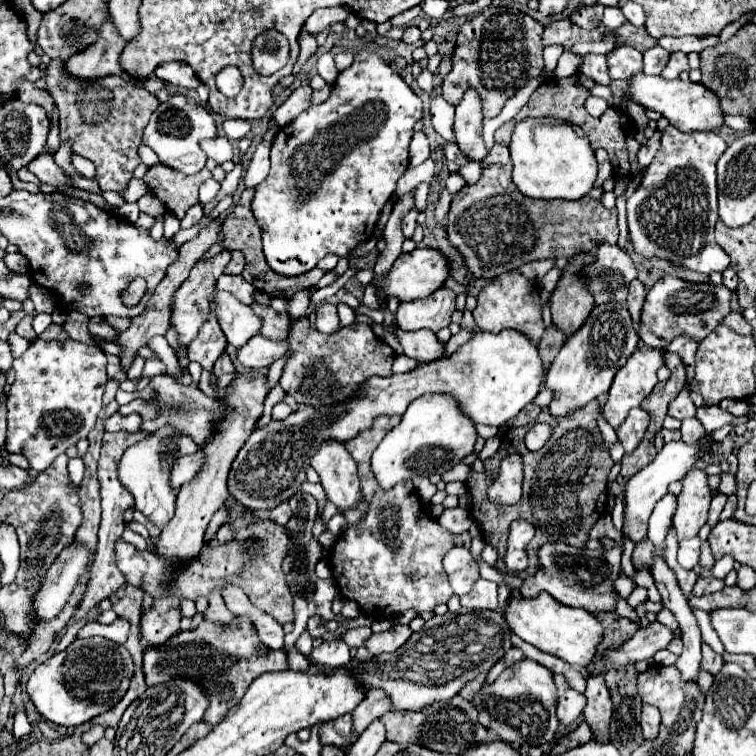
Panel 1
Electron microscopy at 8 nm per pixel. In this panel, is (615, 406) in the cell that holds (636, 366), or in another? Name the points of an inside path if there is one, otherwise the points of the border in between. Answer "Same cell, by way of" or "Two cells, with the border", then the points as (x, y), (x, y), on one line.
Same cell, by way of (632, 386)

